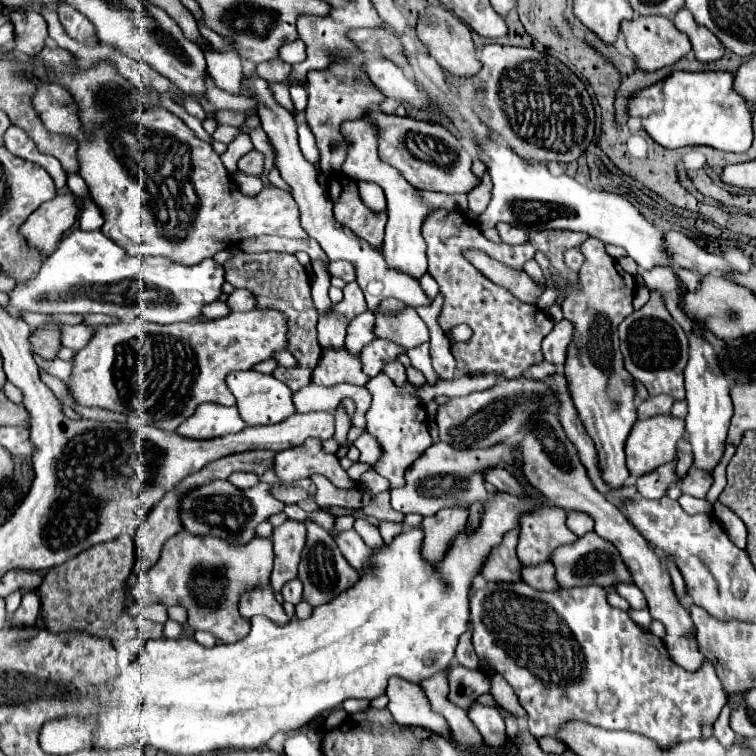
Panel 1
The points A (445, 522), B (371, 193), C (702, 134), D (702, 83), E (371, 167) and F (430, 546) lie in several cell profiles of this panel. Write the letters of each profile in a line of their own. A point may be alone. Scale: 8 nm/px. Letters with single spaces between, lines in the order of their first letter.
A F
B
C D
E

